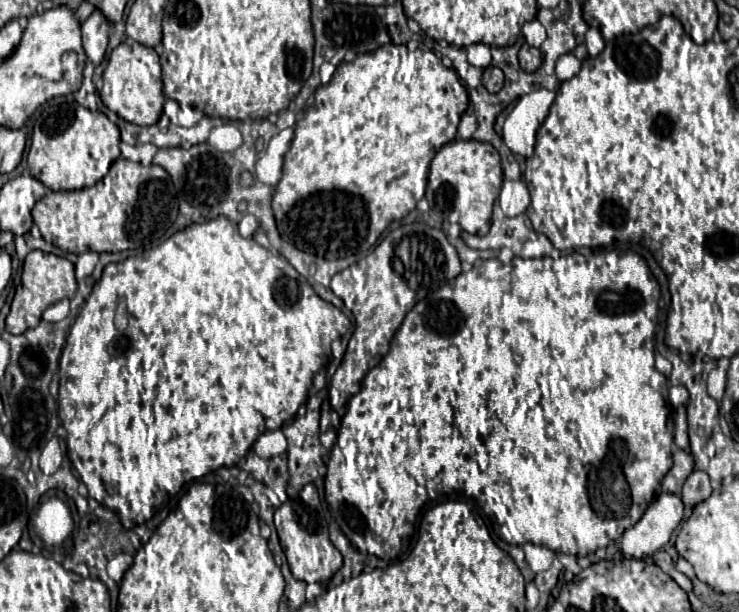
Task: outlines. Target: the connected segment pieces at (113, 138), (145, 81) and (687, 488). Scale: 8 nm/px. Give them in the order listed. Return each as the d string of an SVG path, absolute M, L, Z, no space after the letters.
M76 101L48 107L34 125L32 145L28 153L28 169L32 177L52 191L82 189L98 183L120 157L120 131L100 111L90 111Z
M132 39L122 41L108 59L104 69L104 87L100 89L102 103L134 125L154 125L162 115L162 105L166 101L162 91L162 70L158 53L152 47L140 45Z
M694 469L692 475L688 475L688 479L684 483L682 501L686 505L696 505L696 503L704 501L710 493L712 493L712 487L710 487L708 473L706 471L700 471L700 469Z

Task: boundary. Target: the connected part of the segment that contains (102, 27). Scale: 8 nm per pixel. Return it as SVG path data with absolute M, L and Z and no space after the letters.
M96 9L82 23L84 51L86 51L88 59L92 63L96 63L96 65L104 59L104 53L106 53L106 47L108 47L108 39L110 39L110 29L112 29L112 25L108 23L108 19L104 19L100 9Z

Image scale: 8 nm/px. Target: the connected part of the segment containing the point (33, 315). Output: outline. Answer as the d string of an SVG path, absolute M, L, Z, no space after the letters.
M32 251L24 259L22 267L22 287L16 291L14 301L10 305L10 313L6 317L6 331L12 335L22 335L24 331L36 327L40 323L42 311L60 301L60 299L70 299L76 293L76 279L74 279L74 265L58 255L52 253L42 253L42 251Z

